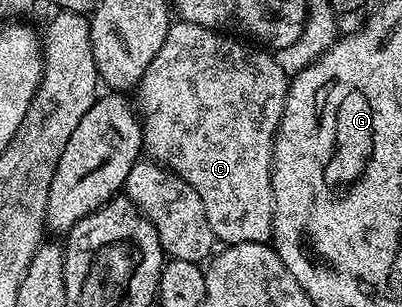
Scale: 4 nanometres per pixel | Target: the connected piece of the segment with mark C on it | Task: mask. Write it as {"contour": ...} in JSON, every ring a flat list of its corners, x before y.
{"contour":[[173,22,166,41,162,41,162,49,150,61,150,69,146,69,134,95,144,129,143,150,147,158,176,172,202,197,210,229,224,245,268,243,272,237,272,146,282,121,290,75,282,69,275,54,259,49,264,50,210,27]]}

